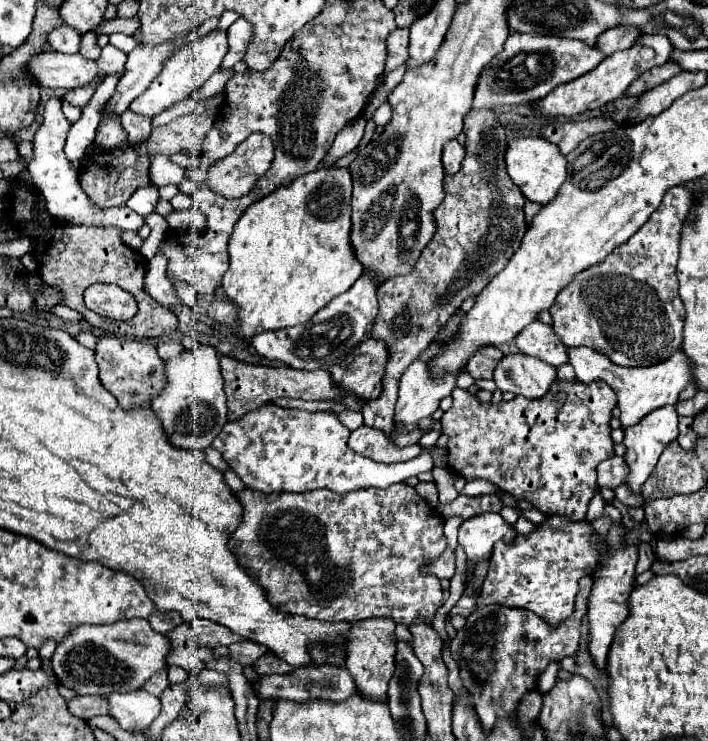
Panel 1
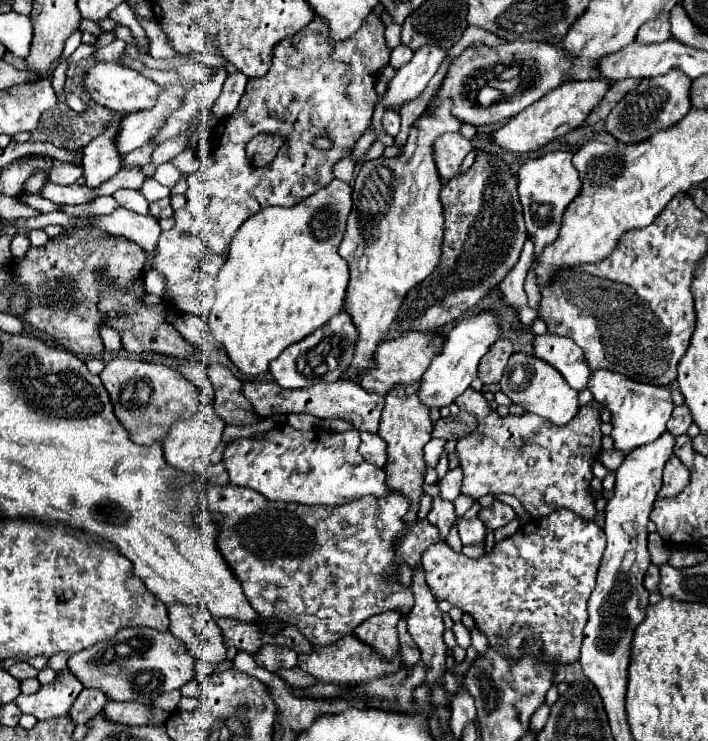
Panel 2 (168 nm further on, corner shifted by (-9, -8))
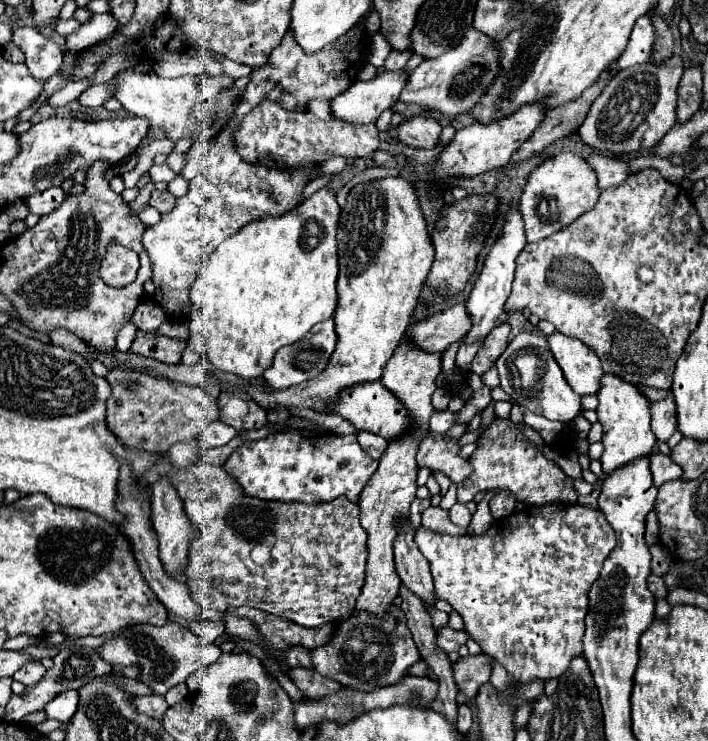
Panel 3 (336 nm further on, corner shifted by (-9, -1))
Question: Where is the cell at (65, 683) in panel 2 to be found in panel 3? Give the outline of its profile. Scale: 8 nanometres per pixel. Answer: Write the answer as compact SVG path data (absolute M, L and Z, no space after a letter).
M64 691L62 695L54 697L44 709L50 719L66 723L76 713L76 707L78 707L78 691Z

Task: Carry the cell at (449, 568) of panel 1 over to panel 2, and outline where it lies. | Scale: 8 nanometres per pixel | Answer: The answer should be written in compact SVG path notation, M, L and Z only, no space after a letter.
M560 508L546 518L526 522L514 536L496 542L492 552L478 560L472 560L462 552L454 552L446 542L438 542L422 554L422 568L434 598L448 600L468 612L476 626L488 636L488 642L504 656L520 658L522 650L526 650L546 662L570 664L580 656L584 638L582 630L588 620L586 604L596 586L596 574L604 548L606 534L596 522L586 522L574 512Z

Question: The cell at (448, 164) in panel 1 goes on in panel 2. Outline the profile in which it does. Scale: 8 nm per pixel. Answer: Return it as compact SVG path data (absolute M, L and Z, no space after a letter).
M444 134L434 144L436 148L436 166L444 180L450 180L458 176L460 164L466 158L466 154L472 150L470 140L466 140L462 134Z

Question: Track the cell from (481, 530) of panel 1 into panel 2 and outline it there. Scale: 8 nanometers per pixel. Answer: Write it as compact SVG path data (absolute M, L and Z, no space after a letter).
M478 518L474 520L458 520L458 528L460 528L460 538L462 544L480 544L486 542L486 526L482 526L482 522Z

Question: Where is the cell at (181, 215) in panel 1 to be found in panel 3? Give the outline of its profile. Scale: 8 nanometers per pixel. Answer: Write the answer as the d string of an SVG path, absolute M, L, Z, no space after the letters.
M144 205L144 207L138 211L138 219L140 219L146 227L150 227L150 225L154 225L154 223L160 221L160 213L158 213L154 207Z

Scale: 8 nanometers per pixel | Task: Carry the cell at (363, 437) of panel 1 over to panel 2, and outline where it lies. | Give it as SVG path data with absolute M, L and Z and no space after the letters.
M360 432L360 454L364 456L364 460L368 460L370 464L384 468L388 464L388 446L386 442L382 442L380 434L372 434L372 432Z

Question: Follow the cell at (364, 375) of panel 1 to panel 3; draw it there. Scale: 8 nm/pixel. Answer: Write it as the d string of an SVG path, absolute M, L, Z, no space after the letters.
M456 303L446 311L434 313L426 321L408 327L408 337L428 353L444 353L450 343L462 341L470 331L466 303Z

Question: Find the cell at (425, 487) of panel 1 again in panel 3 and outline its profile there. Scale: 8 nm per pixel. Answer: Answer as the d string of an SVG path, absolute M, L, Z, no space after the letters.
M428 507L422 513L422 527L428 527L432 531L440 531L440 533L448 533L448 535L462 535L466 533L464 527L458 527L450 521L448 511L440 509L440 507Z

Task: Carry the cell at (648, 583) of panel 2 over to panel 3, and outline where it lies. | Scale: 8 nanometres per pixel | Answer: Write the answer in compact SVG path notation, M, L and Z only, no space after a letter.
M658 575L648 577L648 589L654 593L656 599L666 599L666 595L668 595L668 589L666 589L662 577L658 577Z

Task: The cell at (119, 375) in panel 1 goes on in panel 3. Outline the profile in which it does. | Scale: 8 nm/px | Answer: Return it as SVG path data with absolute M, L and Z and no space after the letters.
M112 369L106 379L112 387L112 397L106 403L108 429L126 447L132 447L138 451L148 451L148 453L166 453L174 443L190 441L190 439L198 437L210 423L218 421L218 403L202 387L174 383L164 377L154 377L148 371L138 371L138 369Z

